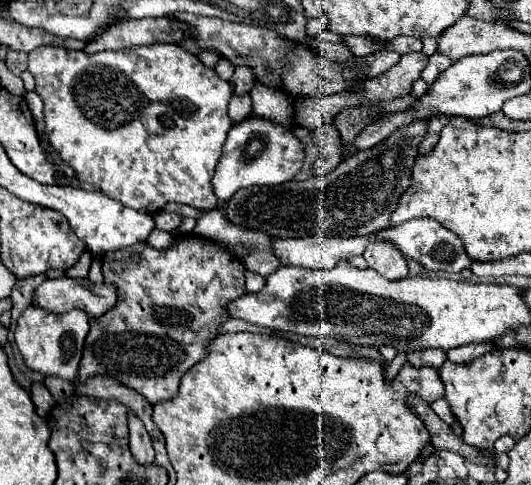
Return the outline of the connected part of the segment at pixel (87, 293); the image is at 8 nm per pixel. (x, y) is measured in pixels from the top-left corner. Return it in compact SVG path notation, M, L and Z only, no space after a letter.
M47 279L43 281L31 299L31 305L43 309L45 313L67 313L71 309L85 309L89 319L99 317L101 313L109 311L117 301L117 293L111 285L91 285L83 279Z

